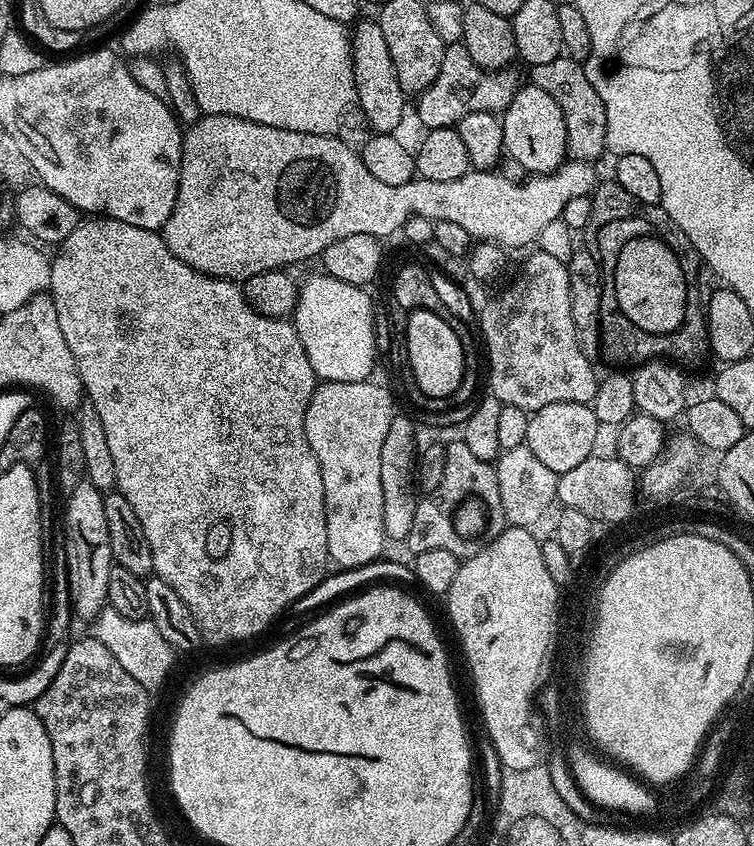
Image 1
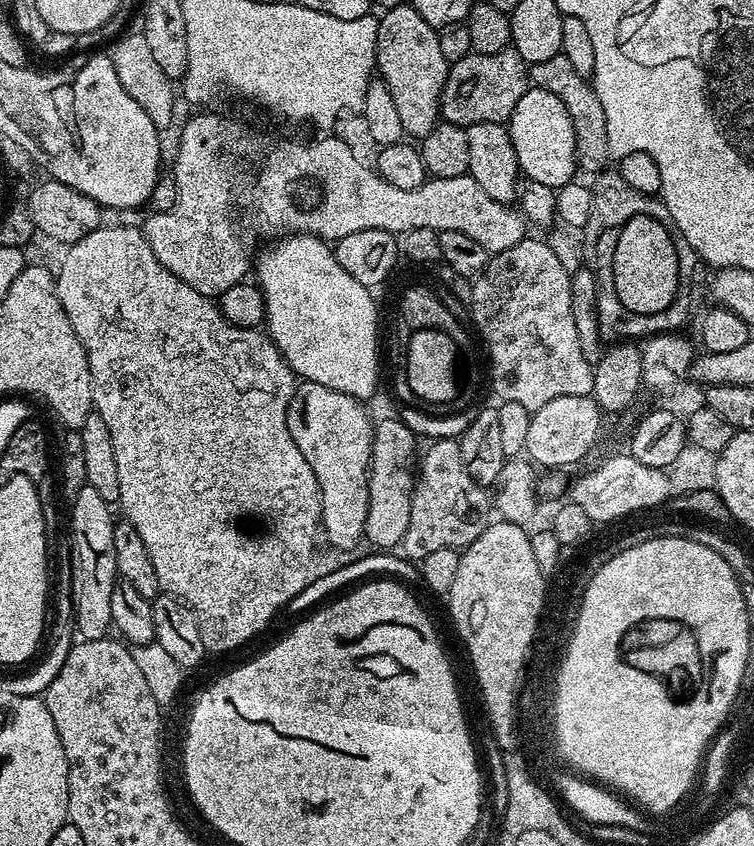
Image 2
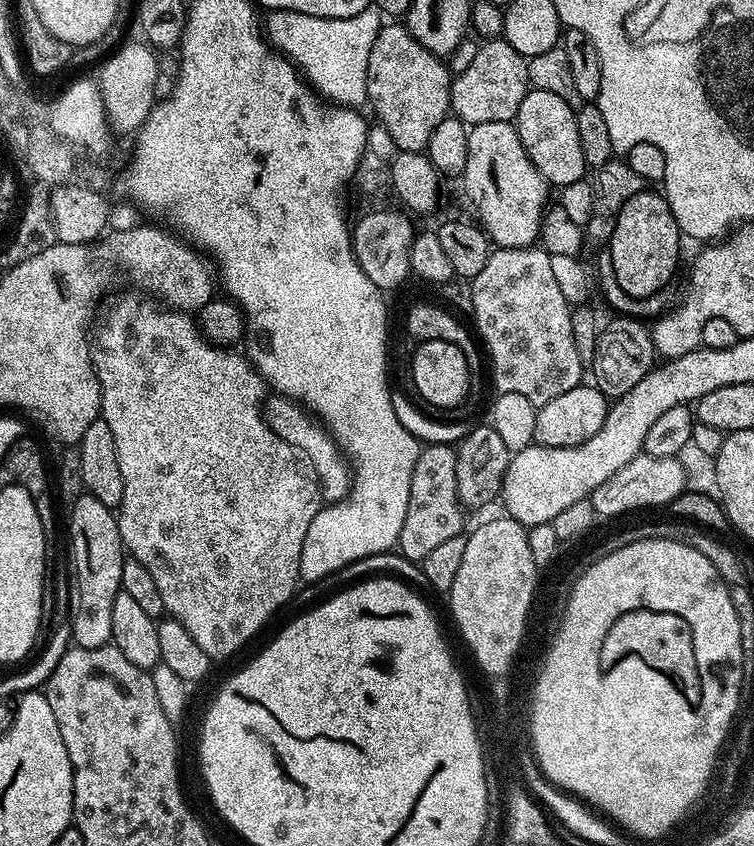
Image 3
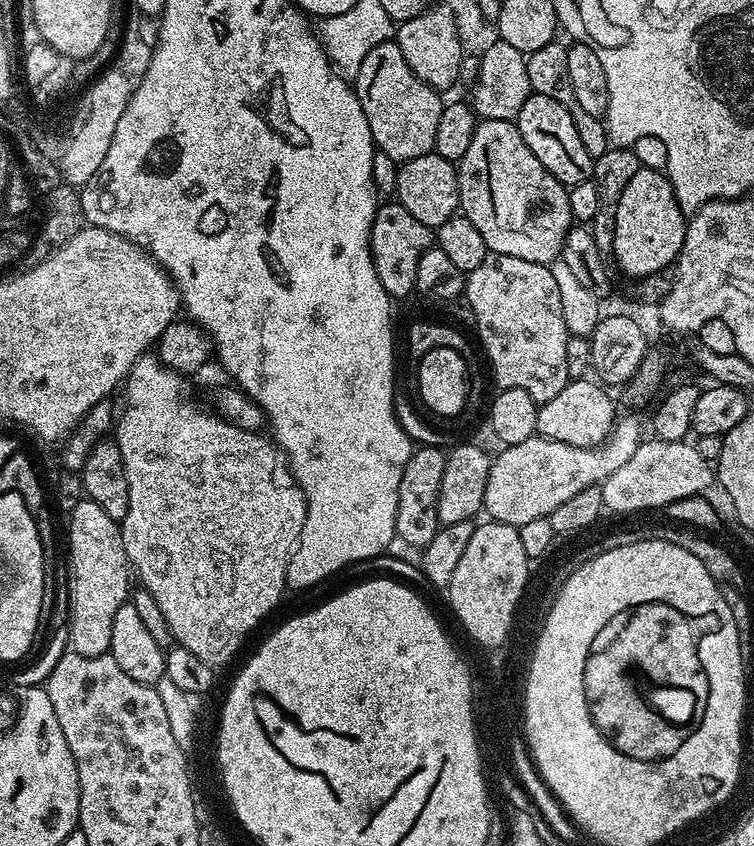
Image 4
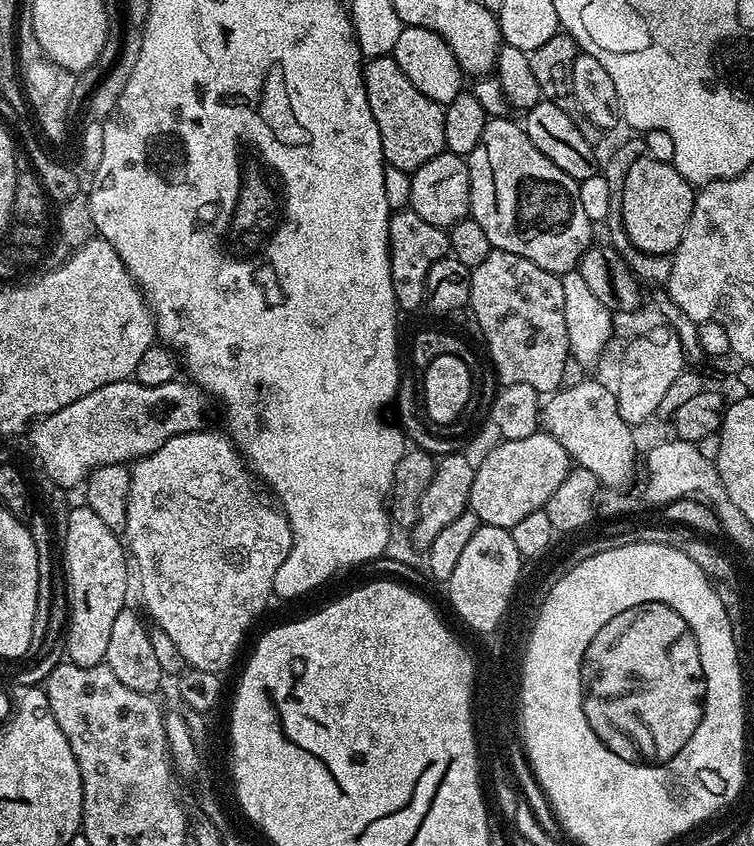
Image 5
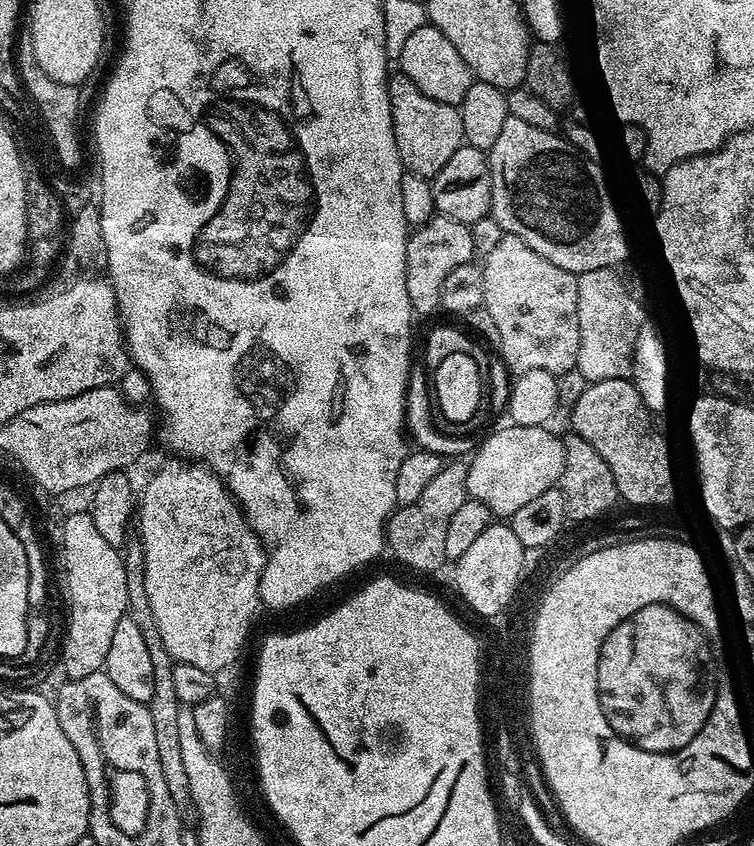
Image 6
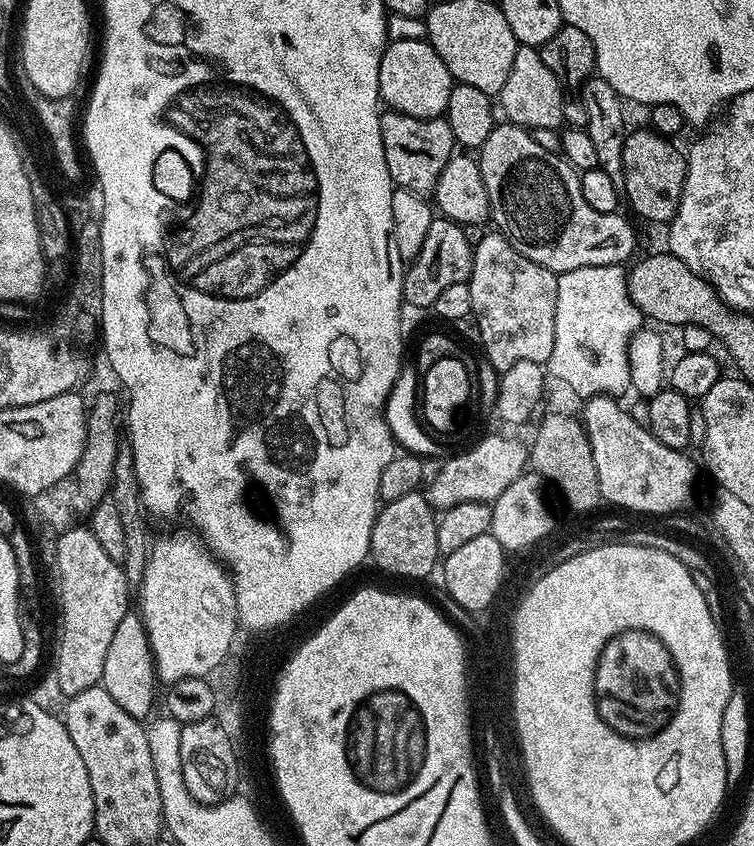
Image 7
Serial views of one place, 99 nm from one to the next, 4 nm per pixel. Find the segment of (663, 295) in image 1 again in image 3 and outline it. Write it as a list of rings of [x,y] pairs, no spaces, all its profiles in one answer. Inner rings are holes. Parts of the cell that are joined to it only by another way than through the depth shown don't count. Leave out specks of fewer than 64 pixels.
[[[649,190],[634,194],[614,219],[612,236],[606,243],[607,259],[614,270],[614,278],[618,278],[618,286],[637,298],[663,293],[680,260],[680,240],[680,227],[663,195]]]

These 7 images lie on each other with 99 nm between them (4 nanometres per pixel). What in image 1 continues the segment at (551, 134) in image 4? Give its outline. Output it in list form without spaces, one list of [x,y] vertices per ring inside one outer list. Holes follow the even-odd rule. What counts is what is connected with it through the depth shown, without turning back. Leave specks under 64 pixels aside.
[[[531,82],[525,83],[514,94],[510,106],[502,114],[504,126],[504,152],[520,162],[528,174],[553,173],[565,163],[568,156],[566,146],[566,118],[562,118],[562,106],[538,90]]]

